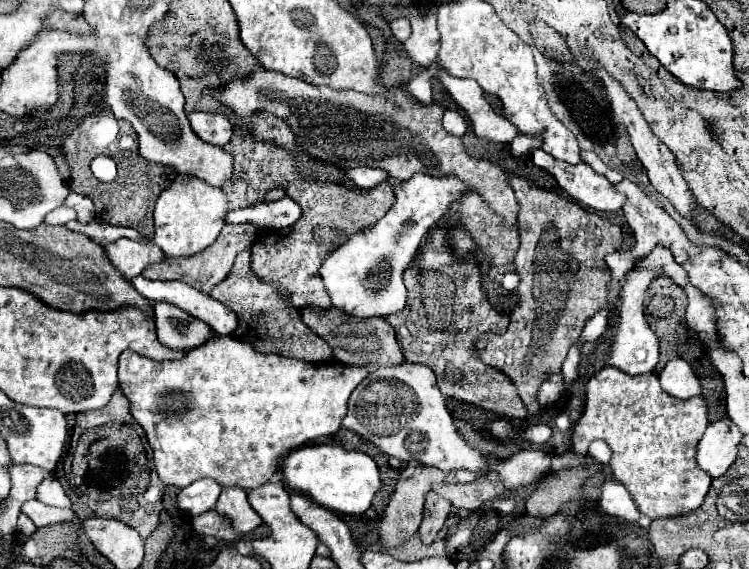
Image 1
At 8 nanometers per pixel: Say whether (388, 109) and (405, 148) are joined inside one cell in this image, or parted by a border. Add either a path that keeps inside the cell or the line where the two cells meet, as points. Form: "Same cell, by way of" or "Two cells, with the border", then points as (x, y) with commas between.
Same cell, by way of (400, 128)

